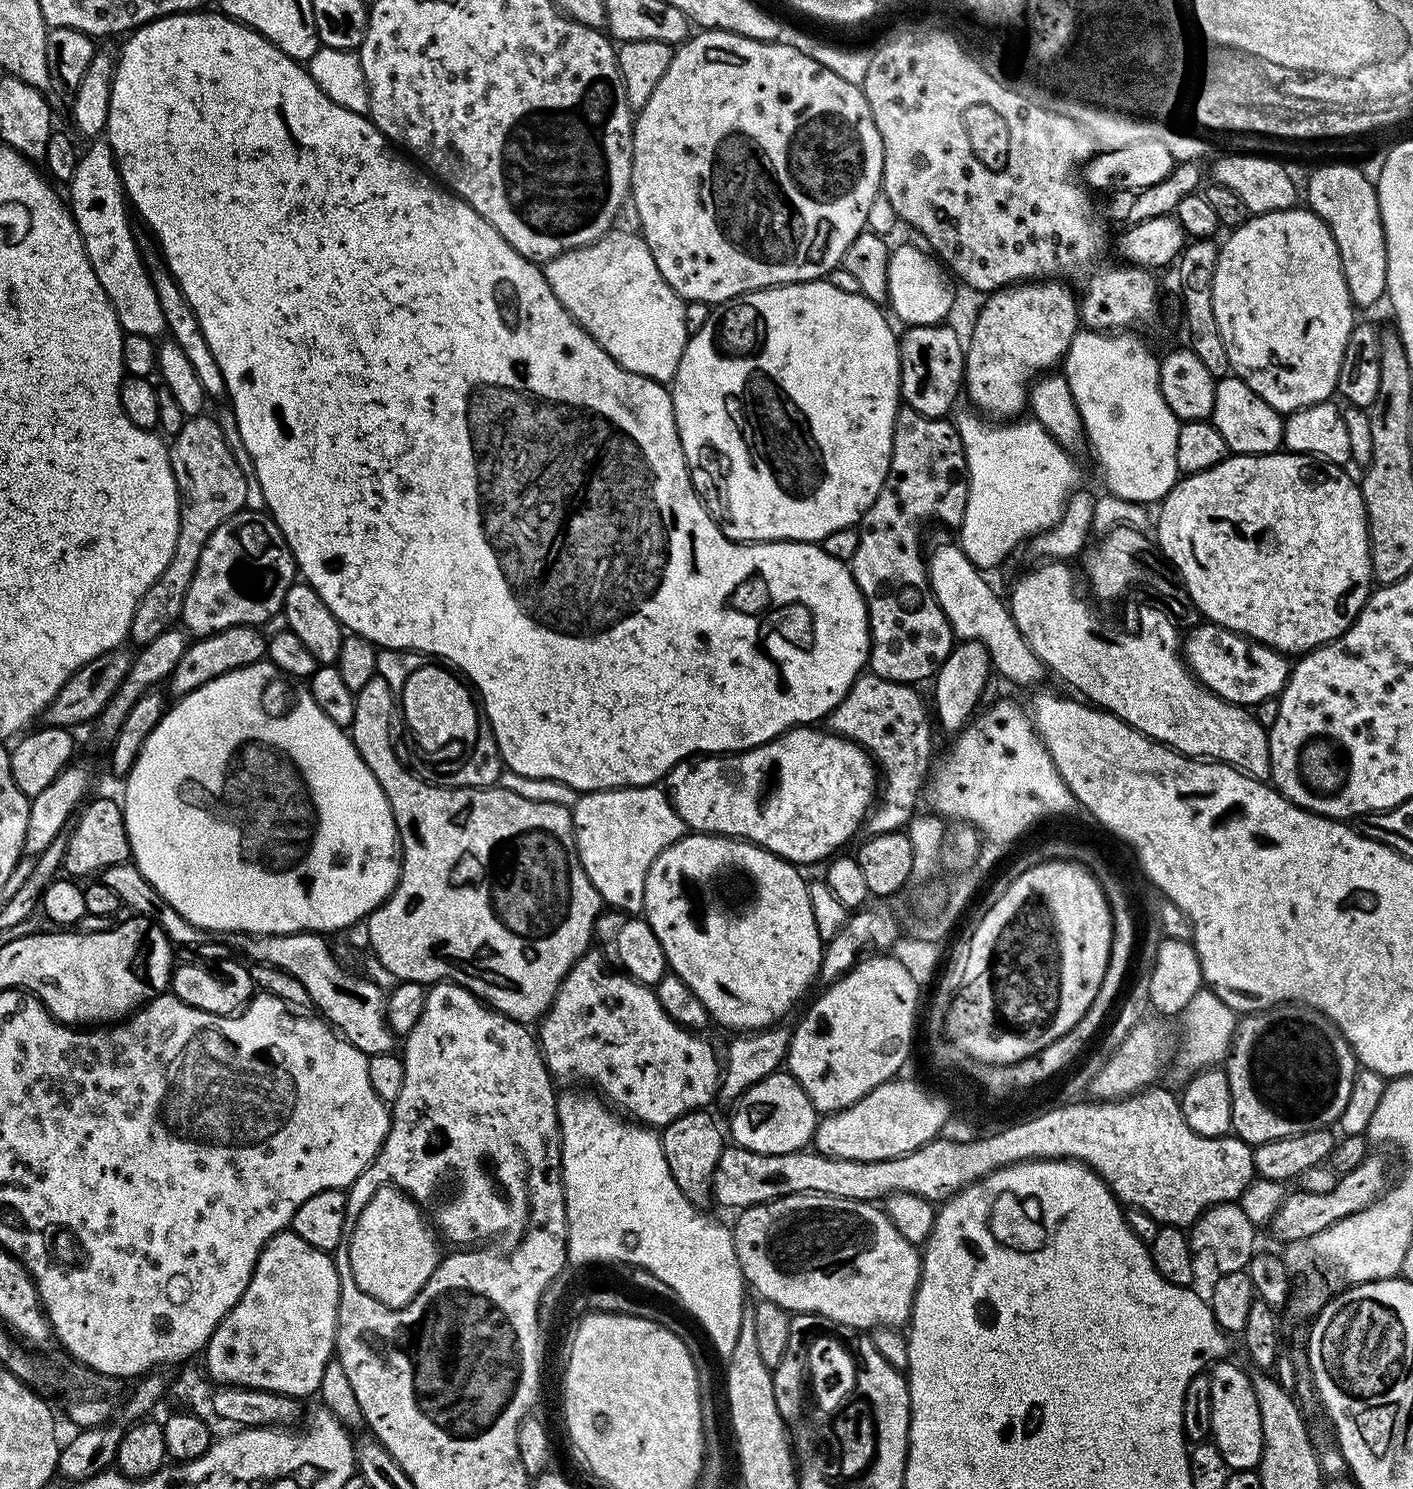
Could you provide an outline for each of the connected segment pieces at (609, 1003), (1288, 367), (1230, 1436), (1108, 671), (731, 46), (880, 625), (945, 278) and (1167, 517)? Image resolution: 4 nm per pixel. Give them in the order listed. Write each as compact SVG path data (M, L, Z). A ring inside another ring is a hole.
M585 954L579 962L571 968L566 974L566 978L560 983L558 994L554 998L552 1005L548 1007L538 1027L538 1043L540 1052L544 1056L544 1061L548 1071L552 1073L557 1081L560 1080L584 1080L588 1079L593 1084L595 1091L599 1093L605 1101L611 1102L621 1113L627 1114L633 1121L639 1122L645 1126L651 1126L656 1130L663 1130L667 1124L674 1122L674 1118L682 1118L682 1114L687 1112L698 1112L709 1107L711 1100L715 1101L718 1096L718 1052L712 1049L710 1041L699 1031L683 1028L681 1024L676 1024L662 1010L658 1002L655 991L647 984L639 984L627 974L616 972L604 972L604 964L600 960L595 960L592 954Z
M1297 206L1277 212L1261 212L1253 215L1237 228L1231 229L1227 235L1224 244L1222 240L1219 245L1218 262L1214 266L1214 322L1218 322L1218 334L1222 334L1222 342L1226 346L1229 369L1278 413L1291 414L1299 408L1325 403L1331 397L1328 395L1336 392L1338 370L1342 366L1342 354L1346 354L1346 342L1354 327L1354 319L1352 320L1354 305L1350 298L1350 290L1346 290L1346 278L1342 278L1338 246L1334 246L1334 238L1326 222L1322 222L1322 218L1318 218L1307 207Z
M1228 1358L1213 1363L1207 1373L1210 1378L1211 1443L1222 1450L1229 1469L1246 1472L1260 1467L1262 1458L1262 1414L1258 1414L1258 1398L1254 1398L1251 1375L1243 1372Z
M1044 562L1039 566L1041 568L1026 573L1013 586L1010 611L1030 650L1038 654L1051 675L1053 672L1054 675L1061 676L1070 687L1081 692L1081 697L1087 698L1093 705L1111 712L1142 735L1165 744L1182 756L1229 764L1231 768L1238 769L1246 776L1253 776L1256 780L1267 781L1271 777L1268 729L1256 721L1255 715L1247 707L1215 696L1193 676L1192 669L1181 655L1181 633L1167 611L1142 613L1136 632L1112 628L1110 621L1103 620L1082 597L1076 596L1076 576L1067 568L1067 563Z
M700 30L689 35L683 44L679 45L672 53L672 61L666 69L666 74L662 74L662 82L658 82L654 94L650 94L650 102L642 106L635 113L634 123L632 125L632 187L630 189L630 198L634 206L638 206L638 218L640 219L640 232L644 240L648 243L650 254L654 254L654 262L658 262L658 270L662 278L668 285L675 290L685 301L701 300L710 306L724 303L726 300L732 300L735 296L741 296L747 292L756 292L760 288L774 288L781 284L801 284L807 280L819 280L827 277L835 268L841 267L846 249L850 242L858 238L858 234L865 231L868 215L872 212L872 207L876 204L876 196L881 195L882 185L884 183L884 151L882 150L882 137L878 134L878 126L874 126L874 114L870 114L870 106L864 97L864 90L861 85L846 82L846 78L838 78L834 70L826 70L814 58L806 58L802 50L798 50L793 44L787 42L765 42L763 40L751 40L742 38L733 32L718 32L715 30Z
M902 406L896 411L892 457L886 482L858 525L858 554L854 554L850 561L852 576L868 605L870 651L867 667L871 675L886 678L890 682L916 686L919 685L919 680L931 681L942 662L946 662L946 658L952 653L952 628L946 614L942 614L928 581L926 556L923 551L920 553L920 531L931 520L949 524L952 530L959 529L966 511L967 492L968 463L955 423L942 416L918 414L918 410Z
M900 244L891 249L888 254L888 304L891 315L901 320L901 325L930 326L931 324L942 324L949 319L952 312L952 284L954 280L946 271L945 265L935 255L923 252L912 244Z
M1277 450L1265 456L1229 455L1218 466L1202 470L1193 476L1177 479L1175 486L1159 501L1160 517L1155 517L1156 540L1160 543L1159 551L1164 551L1163 559L1174 569L1175 575L1190 594L1194 606L1207 623L1217 624L1226 630L1257 640L1267 648L1285 654L1303 654L1313 652L1323 644L1336 640L1358 618L1362 606L1374 591L1370 546L1368 545L1368 519L1366 506L1362 502L1359 483L1344 473L1345 469L1338 464L1329 464L1319 458L1300 456L1296 452Z

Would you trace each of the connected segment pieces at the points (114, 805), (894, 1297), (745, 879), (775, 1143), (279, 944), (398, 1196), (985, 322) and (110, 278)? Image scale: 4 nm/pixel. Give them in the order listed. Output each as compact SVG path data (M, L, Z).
M100 796L97 800L91 800L89 799L83 805L82 811L75 817L66 836L68 845L62 868L72 878L95 877L105 868L129 863L132 854L132 847L126 834L126 822L121 801L119 799L111 800L108 796Z
M806 1192L803 1196L783 1196L765 1204L756 1204L753 1208L743 1209L737 1216L740 1217L736 1220L736 1228L733 1227L731 1229L732 1241L736 1247L738 1262L747 1287L751 1291L753 1288L757 1292L755 1295L759 1299L774 1302L778 1306L782 1306L790 1314L824 1316L828 1320L861 1330L871 1330L879 1327L899 1329L909 1323L912 1314L912 1303L916 1297L916 1287L920 1285L920 1261L922 1256L918 1251L917 1245L906 1242L906 1238L902 1238L902 1234L898 1234L894 1222L888 1217L888 1213L883 1207L866 1200L815 1196L813 1192Z
M685 834L681 840L674 842L666 850L662 850L662 854L658 854L658 858L654 858L654 862L650 866L650 874L646 874L646 894L644 895L644 911L642 913L643 919L647 920L650 930L654 930L654 934L658 934L658 942L662 942L662 950L668 959L668 967L675 975L682 978L682 982L686 982L686 986L690 986L690 990L694 990L694 994L698 994L698 998L702 998L702 1006L706 1006L709 1017L713 1021L716 1020L724 1028L736 1028L737 1033L747 1034L750 1032L759 1032L767 1030L773 1026L779 1025L780 1020L804 995L808 992L808 987L813 983L817 983L820 975L820 959L824 953L825 941L820 939L818 934L818 926L814 922L814 906L810 902L810 894L808 893L809 881L804 880L804 876L797 865L791 864L789 860L784 860L780 856L776 856L772 852L767 852L765 848L760 848L756 844L751 844L749 840L737 840L735 836L714 836L711 834Z
M787 1070L771 1072L762 1082L751 1084L744 1095L736 1101L732 1112L732 1132L730 1128L730 1140L735 1147L754 1150L758 1154L790 1154L807 1149L813 1143L818 1123L816 1107L812 1100L802 1090L802 1086L796 1081L796 1077Z
M230 932L227 933L226 940L234 951L245 956L245 961L281 968L283 972L290 974L290 978L298 978L298 982L306 986L306 994L310 994L311 1007L317 1008L315 1011L345 1040L349 1040L358 1050L362 1050L365 1056L390 1052L397 1047L397 1037L388 1025L385 989L380 989L372 980L363 980L362 977L347 972L321 933L287 932L261 936L247 932Z
M384 1185L374 1192L351 1225L347 1241L351 1273L360 1292L390 1309L408 1305L415 1298L442 1259L437 1237L426 1228L428 1224L423 1219L420 1206L393 1185Z
M1056 278L1033 280L999 288L985 299L988 301L976 316L972 341L967 341L964 357L964 388L966 396L972 399L971 407L977 413L985 417L993 416L996 422L1008 422L1019 417L1019 412L1028 408L1028 390L1032 387L1032 381L1041 373L1051 373L1055 369L1052 367L1055 364L1057 367L1068 355L1070 342L1081 327L1078 296L1068 288L1071 287L1067 283Z
M104 138L93 139L89 144L92 145L85 152L79 153L72 179L66 184L66 203L72 210L88 261L94 274L98 274L98 282L102 282L102 290L106 290L108 301L114 306L125 333L163 337L168 332L166 318L163 317L154 283L144 265L141 245L136 245L136 236L128 221L130 208L126 203L116 160L112 156L112 147Z

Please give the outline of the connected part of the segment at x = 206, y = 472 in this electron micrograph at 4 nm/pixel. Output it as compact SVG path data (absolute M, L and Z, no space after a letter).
M208 414L185 419L182 430L178 430L171 441L168 457L181 499L178 542L166 570L162 570L134 610L130 640L136 646L154 642L158 634L169 631L179 621L182 602L186 602L186 590L190 590L194 570L198 570L198 558L202 558L210 534L214 534L214 530L235 512L245 511L247 504L244 503L248 500L249 477L248 480L244 477L219 422L211 420Z

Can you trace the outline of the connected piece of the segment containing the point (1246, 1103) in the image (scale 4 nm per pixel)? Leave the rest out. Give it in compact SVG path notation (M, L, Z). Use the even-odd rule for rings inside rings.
M1289 1002L1262 1012L1249 1012L1237 1019L1226 1071L1232 1099L1232 1132L1255 1146L1294 1134L1306 1134L1306 1130L1332 1128L1350 1099L1358 1061L1347 1038L1327 1016L1316 1008Z

